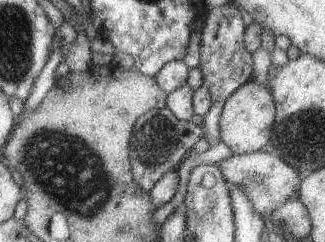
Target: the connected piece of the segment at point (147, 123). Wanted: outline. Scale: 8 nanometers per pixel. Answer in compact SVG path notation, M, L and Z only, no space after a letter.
M166 107L150 109L138 116L132 127L128 151L135 183L143 191L149 192L165 172L178 168L200 138L205 138L202 124L178 120Z

